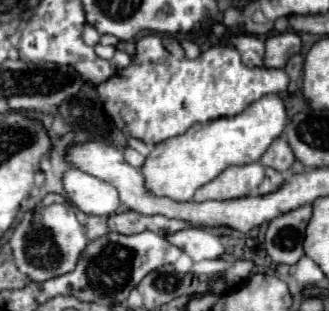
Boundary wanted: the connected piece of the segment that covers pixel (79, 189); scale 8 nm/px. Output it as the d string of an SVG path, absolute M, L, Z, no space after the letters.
M78 168L66 170L62 184L70 202L78 206L84 214L110 216L120 208L120 198L112 184L94 178Z

